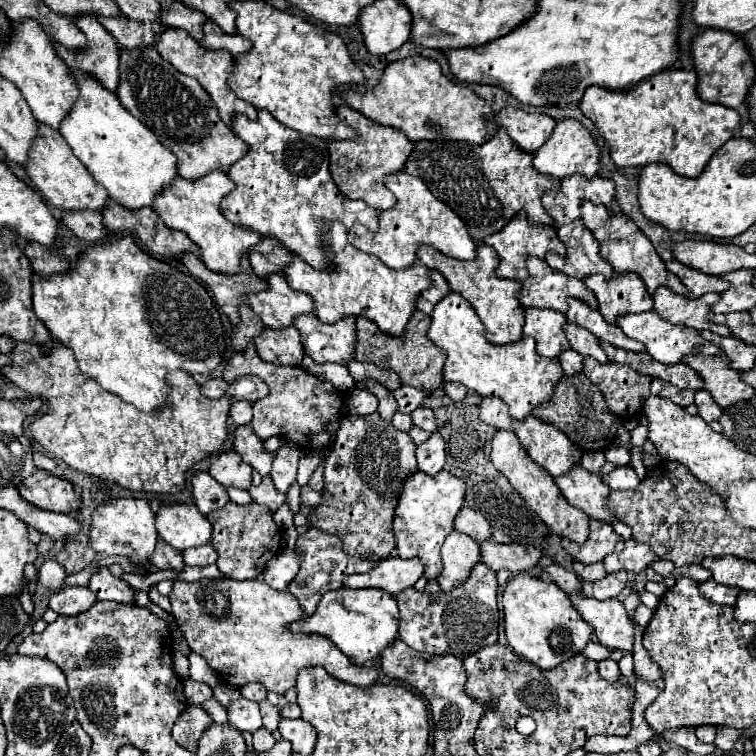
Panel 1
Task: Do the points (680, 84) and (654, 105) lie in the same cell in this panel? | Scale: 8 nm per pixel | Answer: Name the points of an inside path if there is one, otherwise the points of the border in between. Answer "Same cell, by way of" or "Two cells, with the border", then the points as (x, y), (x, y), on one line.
Same cell, by way of (664, 89)

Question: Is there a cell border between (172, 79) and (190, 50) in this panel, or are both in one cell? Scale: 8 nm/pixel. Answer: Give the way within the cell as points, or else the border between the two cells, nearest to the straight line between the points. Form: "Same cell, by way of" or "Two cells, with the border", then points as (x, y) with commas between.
Two cells, with the border (155, 47), (158, 54), (164, 60), (170, 62), (178, 72), (198, 80), (200, 86), (204, 88), (214, 101), (220, 118), (229, 125)

